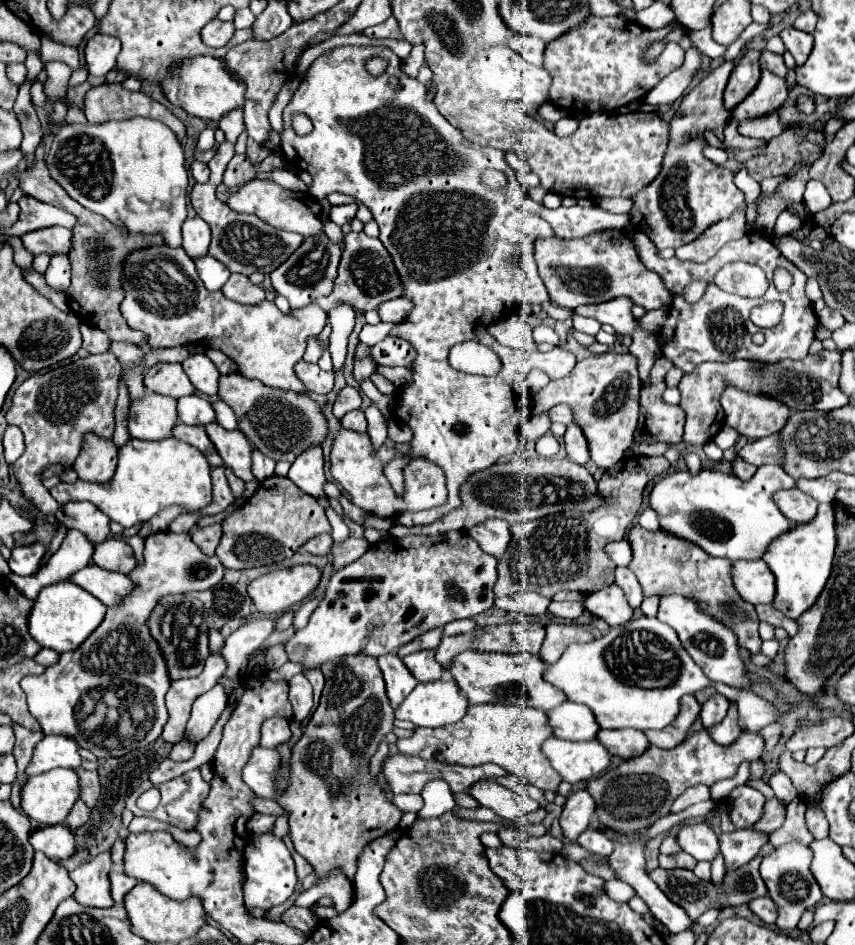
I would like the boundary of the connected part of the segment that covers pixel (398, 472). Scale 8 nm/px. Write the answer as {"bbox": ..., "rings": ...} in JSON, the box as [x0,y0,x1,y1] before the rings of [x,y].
{"bbox":[386,458,406,494],"rings":[[[400,458],[400,460],[394,460],[394,462],[390,462],[390,464],[386,466],[386,478],[390,480],[392,488],[394,488],[398,494],[404,492],[404,484],[402,484],[402,480],[404,480],[404,476],[402,476],[404,464],[406,464],[406,462],[402,462],[402,458]]]}

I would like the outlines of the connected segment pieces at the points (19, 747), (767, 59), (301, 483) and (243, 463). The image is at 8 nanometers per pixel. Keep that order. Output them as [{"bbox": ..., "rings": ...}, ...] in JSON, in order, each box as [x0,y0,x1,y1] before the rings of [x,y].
[{"bbox":[14,724,44,786],"rings":[[[14,724],[14,734],[16,734],[16,746],[14,746],[14,758],[18,764],[18,774],[16,774],[16,782],[22,786],[28,776],[26,776],[26,764],[30,764],[30,756],[36,748],[36,744],[44,738],[42,732],[30,732],[18,724]]]},{"bbox":[760,50,788,78],"rings":[[[762,50],[760,64],[762,64],[762,68],[774,72],[776,76],[782,76],[782,78],[788,76],[788,68],[786,68],[786,64],[784,64],[784,58],[778,56],[778,54],[772,54],[772,52],[768,52],[768,50]]]},{"bbox":[288,448,326,498],"rings":[[[310,448],[302,452],[294,464],[290,466],[288,478],[306,494],[314,498],[326,498],[324,494],[324,458],[322,458],[322,448]]]},{"bbox":[206,422,256,482],"rings":[[[212,422],[206,426],[206,434],[214,442],[224,464],[230,466],[238,478],[242,478],[244,482],[256,480],[252,474],[252,444],[242,432],[224,430],[220,424]]]}]

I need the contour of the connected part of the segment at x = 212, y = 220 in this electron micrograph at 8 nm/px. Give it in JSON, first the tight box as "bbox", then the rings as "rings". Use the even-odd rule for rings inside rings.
{"bbox":[190,142,304,276],"rings":[[[230,142],[220,144],[218,154],[208,162],[208,166],[212,170],[210,180],[206,184],[194,184],[194,188],[190,192],[190,202],[192,202],[194,210],[198,212],[198,216],[202,220],[206,220],[212,228],[212,242],[208,248],[210,256],[220,260],[230,272],[240,272],[246,276],[250,276],[254,272],[270,274],[274,268],[278,268],[278,264],[282,264],[286,258],[290,258],[292,252],[298,250],[298,244],[302,244],[304,236],[298,236],[298,234],[292,234],[286,230],[278,230],[278,228],[266,224],[264,220],[258,220],[258,216],[254,216],[254,214],[234,212],[232,208],[228,208],[224,202],[220,202],[216,198],[214,190],[222,183],[226,164],[230,162],[232,156],[234,156],[234,146]]]}

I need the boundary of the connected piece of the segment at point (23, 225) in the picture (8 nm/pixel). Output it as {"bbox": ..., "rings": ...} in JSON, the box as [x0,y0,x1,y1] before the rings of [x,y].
{"bbox":[8,196,76,236],"rings":[[[30,196],[20,200],[20,208],[22,208],[22,214],[20,214],[18,222],[12,228],[8,228],[10,236],[22,236],[26,232],[56,226],[56,224],[64,226],[64,228],[74,228],[74,224],[76,224],[76,216],[72,216],[70,212],[50,206],[46,202],[30,198]]]}

